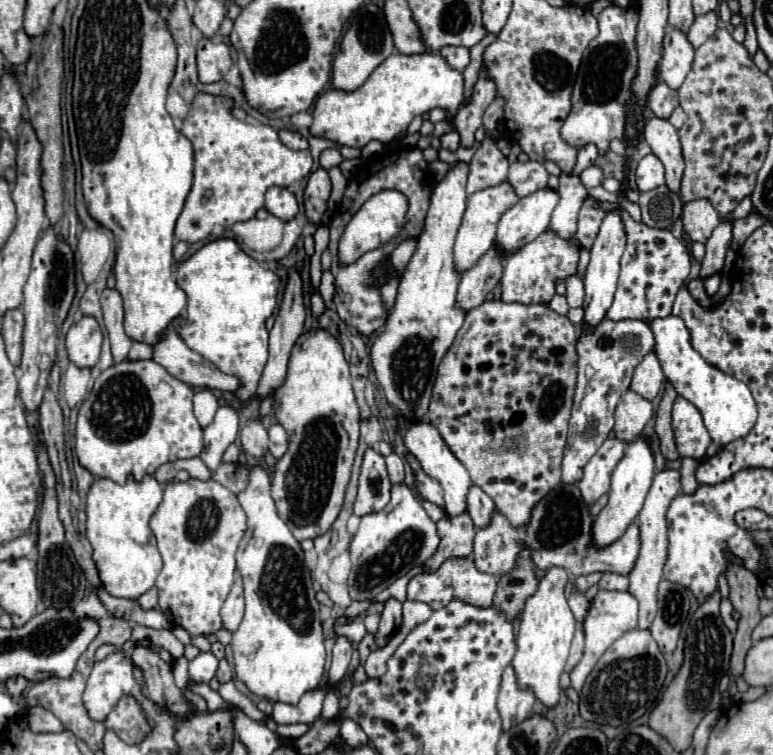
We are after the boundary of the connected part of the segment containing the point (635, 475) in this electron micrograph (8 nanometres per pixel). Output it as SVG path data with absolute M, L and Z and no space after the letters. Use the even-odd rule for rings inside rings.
M639 437L629 445L627 455L613 469L609 501L601 509L601 513L597 515L597 519L593 521L593 527L591 527L591 539L593 539L595 547L607 547L609 543L617 541L627 531L627 527L633 523L633 519L639 515L639 511L643 507L645 495L647 495L651 481L653 481L653 475L655 475L653 453L649 449L649 443L643 437Z

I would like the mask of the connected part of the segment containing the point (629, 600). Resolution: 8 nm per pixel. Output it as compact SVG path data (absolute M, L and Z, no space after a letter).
M599 591L589 605L589 613L585 617L585 653L577 667L571 671L571 687L581 691L589 671L593 671L599 657L617 641L623 633L637 629L637 599L629 591Z

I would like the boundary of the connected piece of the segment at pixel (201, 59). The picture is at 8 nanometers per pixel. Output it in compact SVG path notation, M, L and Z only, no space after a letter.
M201 39L197 47L197 71L201 83L221 81L223 75L231 69L233 61L229 55L229 47L225 43L217 43L213 39Z

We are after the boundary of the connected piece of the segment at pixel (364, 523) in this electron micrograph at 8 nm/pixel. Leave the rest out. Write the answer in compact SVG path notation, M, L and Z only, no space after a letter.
M393 485L389 505L379 511L361 517L359 531L355 533L349 553L353 561L353 573L349 575L347 589L351 599L365 601L375 599L385 591L395 579L403 577L409 569L423 565L439 547L439 535L435 523L429 519L427 511L405 485Z

